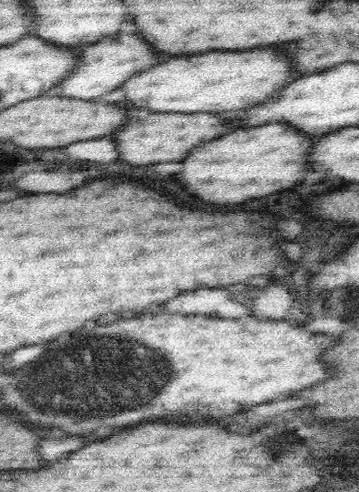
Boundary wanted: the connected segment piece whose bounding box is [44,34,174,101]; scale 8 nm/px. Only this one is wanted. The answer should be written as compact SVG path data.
M118 34L116 38L112 36L112 38L106 38L98 44L92 44L88 48L78 49L76 68L68 74L68 78L64 82L56 84L52 90L44 95L93 100L98 96L114 92L116 88L120 88L120 84L124 84L132 76L146 72L148 68L162 64L172 57L174 56L152 52L152 44L148 44L148 40L144 40L144 36L140 36L140 34Z

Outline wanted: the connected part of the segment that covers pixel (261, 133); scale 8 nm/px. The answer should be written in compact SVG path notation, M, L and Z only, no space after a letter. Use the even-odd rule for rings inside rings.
M282 122L238 128L192 149L192 154L182 160L184 170L180 172L180 180L184 190L204 204L226 206L264 198L296 186L310 172L308 152L314 148L317 138Z

